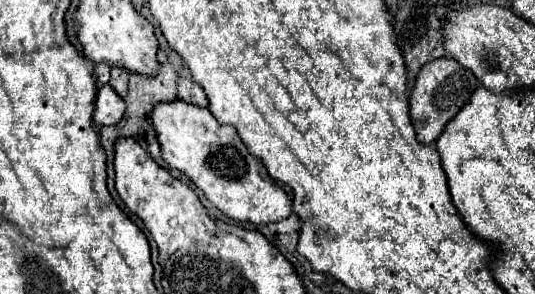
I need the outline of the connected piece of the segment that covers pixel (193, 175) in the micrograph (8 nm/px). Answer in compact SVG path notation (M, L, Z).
M183 99L157 103L151 113L151 125L157 133L163 159L171 169L185 173L205 197L227 217L253 225L267 225L291 215L291 195L269 177L265 165L253 157L233 127L223 127L209 109Z

